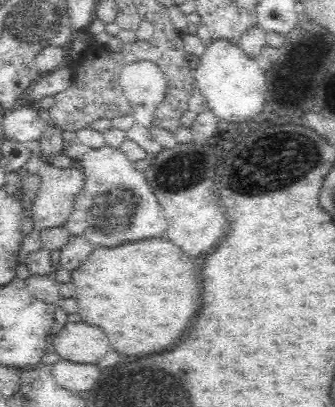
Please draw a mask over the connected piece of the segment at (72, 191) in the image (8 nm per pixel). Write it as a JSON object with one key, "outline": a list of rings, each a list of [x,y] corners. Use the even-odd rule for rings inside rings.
{"outline":[[[34,153],[25,161],[23,168],[41,174],[42,184],[33,204],[33,220],[37,229],[64,227],[75,195],[81,192],[80,170],[75,165],[67,169],[45,167]]]}

